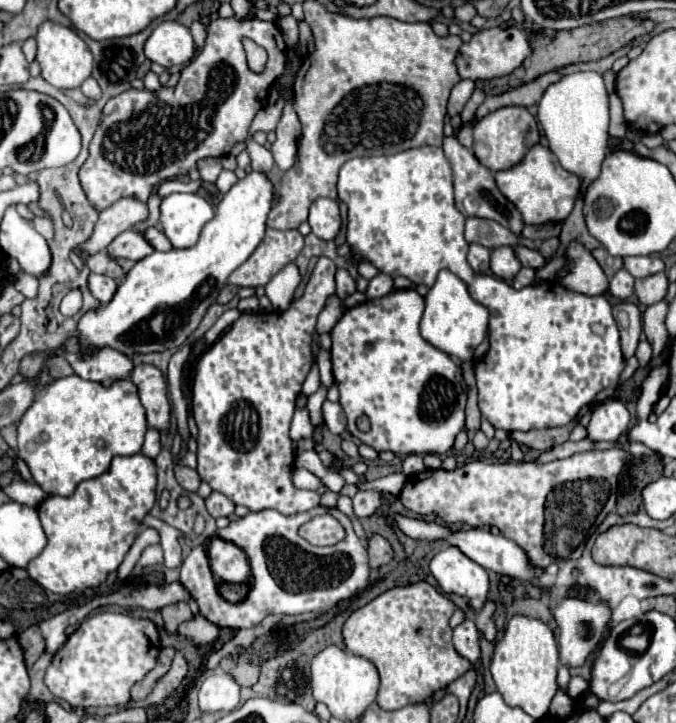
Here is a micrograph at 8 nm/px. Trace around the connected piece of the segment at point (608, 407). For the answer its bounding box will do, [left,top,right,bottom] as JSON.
[588,400,630,440]

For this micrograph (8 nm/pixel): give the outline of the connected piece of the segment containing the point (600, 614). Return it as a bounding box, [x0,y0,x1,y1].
[550,598,612,668]

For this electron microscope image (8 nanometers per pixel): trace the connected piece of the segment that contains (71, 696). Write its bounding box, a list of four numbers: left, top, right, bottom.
[44,611,160,706]

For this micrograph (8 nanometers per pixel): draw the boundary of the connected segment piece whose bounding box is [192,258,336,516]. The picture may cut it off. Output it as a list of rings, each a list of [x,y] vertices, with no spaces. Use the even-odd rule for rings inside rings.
[[[320,258],[300,300],[294,300],[284,312],[242,314],[198,360],[192,384],[192,412],[198,426],[196,472],[212,486],[212,490],[222,492],[234,504],[242,504],[252,512],[272,508],[284,516],[290,516],[312,510],[320,504],[320,494],[316,490],[300,490],[292,484],[294,450],[288,432],[296,398],[302,390],[306,374],[312,368],[312,336],[316,318],[326,300],[334,294],[334,274],[334,262]]]

